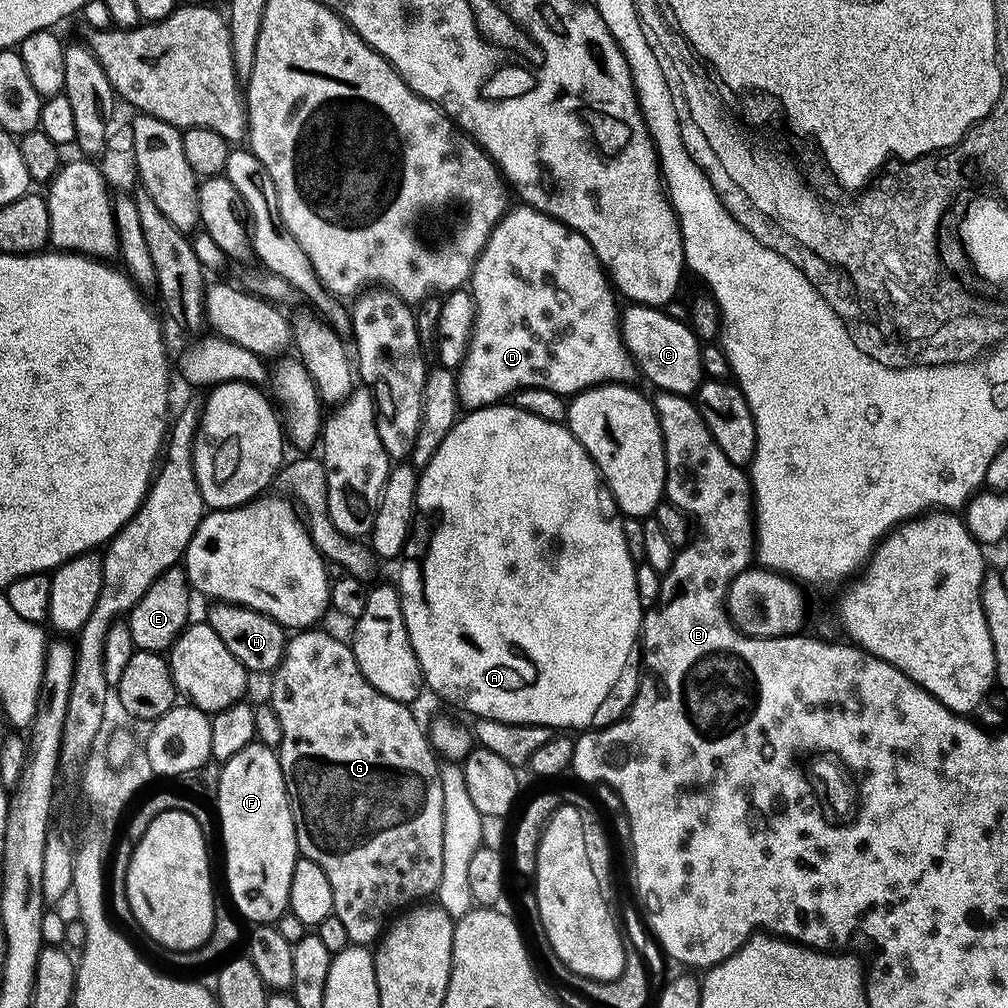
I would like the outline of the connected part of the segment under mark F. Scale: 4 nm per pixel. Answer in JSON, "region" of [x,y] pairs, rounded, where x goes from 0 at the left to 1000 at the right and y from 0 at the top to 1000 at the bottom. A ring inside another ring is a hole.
{"region":[[[257,736],[245,738],[240,744],[236,744],[236,748],[232,748],[232,752],[221,755],[219,762],[222,763],[219,764],[218,775],[214,778],[213,805],[216,807],[216,829],[219,834],[222,832],[222,865],[226,868],[227,885],[225,888],[243,914],[250,913],[251,918],[273,918],[287,904],[288,871],[292,871],[292,859],[296,852],[294,820],[275,743]]]}

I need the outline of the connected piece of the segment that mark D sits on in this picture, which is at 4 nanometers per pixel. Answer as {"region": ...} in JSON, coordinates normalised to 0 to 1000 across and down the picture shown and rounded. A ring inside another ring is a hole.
{"region":[[[505,205],[498,217],[492,221],[468,269],[466,289],[468,291],[468,299],[472,305],[472,318],[468,320],[468,334],[464,340],[464,349],[460,352],[460,357],[456,360],[456,364],[451,370],[455,400],[464,407],[482,405],[485,401],[495,401],[503,398],[505,394],[515,389],[517,385],[545,385],[550,387],[555,393],[566,395],[571,390],[594,381],[622,381],[630,378],[633,373],[631,358],[623,350],[623,345],[619,342],[619,336],[615,330],[616,307],[614,305],[611,306],[612,291],[605,281],[603,271],[595,263],[595,257],[589,252],[585,240],[581,240],[581,236],[577,236],[577,232],[573,232],[565,224],[562,224],[556,218],[549,216],[549,214],[543,214],[543,212],[535,210],[532,206],[515,205]]]}

